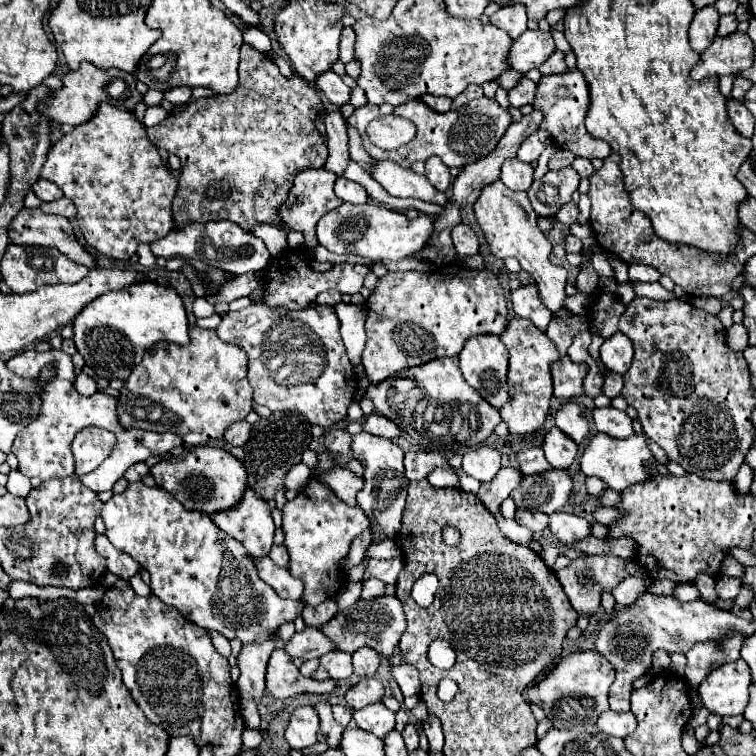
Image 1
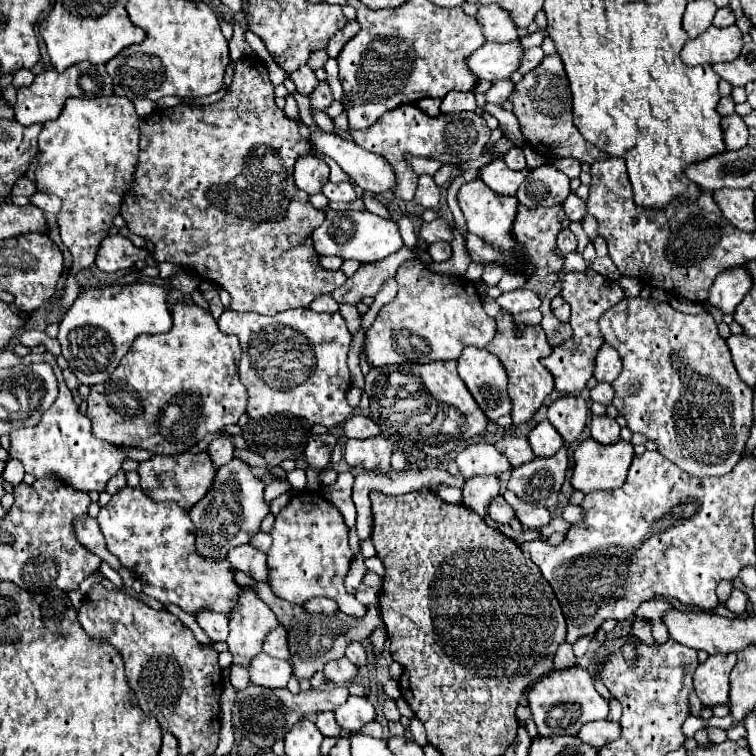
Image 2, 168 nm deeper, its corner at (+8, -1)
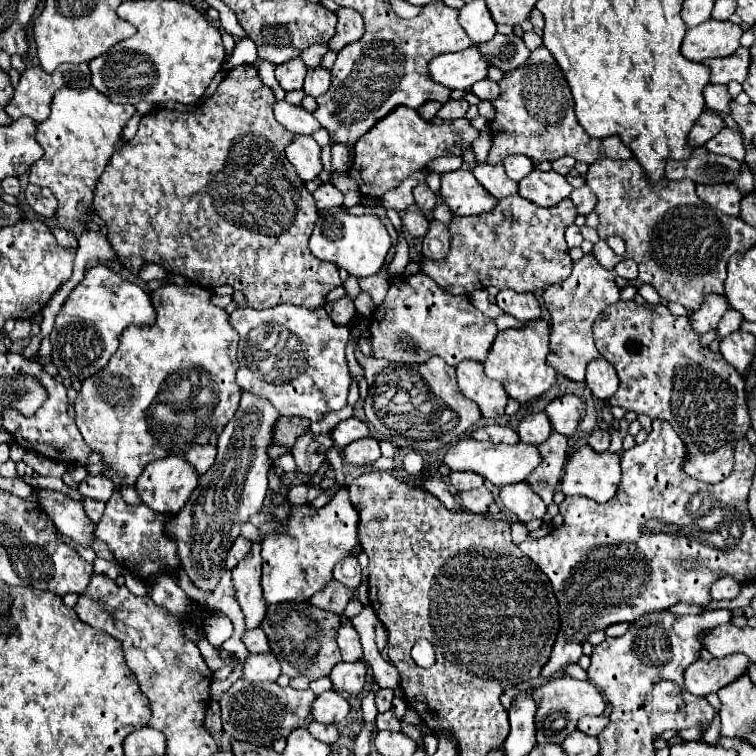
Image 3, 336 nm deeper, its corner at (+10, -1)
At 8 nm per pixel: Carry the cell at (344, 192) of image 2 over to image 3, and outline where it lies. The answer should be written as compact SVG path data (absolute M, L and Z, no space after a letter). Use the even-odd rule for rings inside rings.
M321 184L313 196L317 210L331 210L343 204L343 194L333 184Z

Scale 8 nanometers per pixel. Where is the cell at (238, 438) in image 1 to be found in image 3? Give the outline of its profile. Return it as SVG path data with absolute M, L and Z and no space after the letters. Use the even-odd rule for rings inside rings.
M211 444L205 446L193 446L183 458L195 468L197 474L205 474L211 466L213 466L213 458L215 458L217 448Z

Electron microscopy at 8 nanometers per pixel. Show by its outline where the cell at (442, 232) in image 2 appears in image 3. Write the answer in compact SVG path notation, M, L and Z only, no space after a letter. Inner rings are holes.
M405 212L405 216L401 218L401 224L415 238L423 238L429 230L429 220L423 218L421 212Z

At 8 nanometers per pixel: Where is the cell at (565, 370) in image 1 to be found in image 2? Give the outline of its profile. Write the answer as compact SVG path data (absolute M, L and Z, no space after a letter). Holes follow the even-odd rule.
M585 270L585 272L571 272L565 276L563 282L563 290L561 296L567 304L571 304L571 328L573 328L573 338L563 342L561 346L555 346L551 356L543 358L543 366L553 374L555 378L555 390L561 394L575 394L581 392L587 384L587 380L593 376L593 364L595 364L595 354L597 350L603 346L603 336L599 330L599 318L613 308L615 304L619 304L625 294L621 290L621 286L613 280L607 280L605 276L593 272L593 270ZM575 360L581 360L583 364L577 366Z

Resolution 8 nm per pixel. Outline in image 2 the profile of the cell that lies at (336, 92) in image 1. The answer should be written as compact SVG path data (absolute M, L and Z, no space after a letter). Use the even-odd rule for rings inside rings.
M301 66L299 70L295 70L295 72L291 74L291 80L295 82L297 92L303 94L303 96L309 96L309 94L319 86L319 80L317 80L315 72L313 72L309 66Z

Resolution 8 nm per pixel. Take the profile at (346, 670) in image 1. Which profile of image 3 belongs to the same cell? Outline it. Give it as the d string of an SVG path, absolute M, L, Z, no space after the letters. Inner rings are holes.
M363 660L359 662L339 662L331 670L331 682L333 688L347 694L361 694L365 682L367 682L367 664Z

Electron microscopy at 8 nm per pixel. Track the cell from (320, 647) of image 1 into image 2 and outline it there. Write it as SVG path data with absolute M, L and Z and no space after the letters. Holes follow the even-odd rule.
M277 626L277 630L273 630L267 636L267 642L263 644L263 652L275 658L283 658L289 660L289 644L287 644L287 630L283 626Z

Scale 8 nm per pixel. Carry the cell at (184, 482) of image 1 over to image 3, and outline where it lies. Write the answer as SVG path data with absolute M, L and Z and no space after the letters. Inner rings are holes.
M167 456L151 462L137 480L137 494L155 512L177 512L197 488L197 474L179 456Z

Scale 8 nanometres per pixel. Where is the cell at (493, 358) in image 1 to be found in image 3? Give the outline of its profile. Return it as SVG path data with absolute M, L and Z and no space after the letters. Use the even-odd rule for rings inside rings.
M461 362L457 366L457 382L465 398L473 400L485 418L499 418L505 414L505 388L483 374L481 362Z

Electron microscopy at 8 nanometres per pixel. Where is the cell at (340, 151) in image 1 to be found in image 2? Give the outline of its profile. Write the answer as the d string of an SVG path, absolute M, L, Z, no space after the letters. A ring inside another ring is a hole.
M321 82L321 84L315 88L315 92L309 96L309 100L311 100L311 108L313 108L313 110L325 112L325 110L333 104L333 96L331 96L331 90L329 90L327 82Z

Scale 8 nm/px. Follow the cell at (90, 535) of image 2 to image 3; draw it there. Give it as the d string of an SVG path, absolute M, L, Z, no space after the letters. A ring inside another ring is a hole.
M45 488L37 490L37 500L65 536L87 546L93 542L93 526L89 526L89 518L85 518L81 500L73 500L67 494Z

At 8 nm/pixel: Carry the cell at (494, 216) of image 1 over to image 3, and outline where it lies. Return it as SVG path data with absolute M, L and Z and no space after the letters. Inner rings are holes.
M459 168L441 174L441 196L457 216L475 216L493 210L497 198L493 198L473 176L471 170Z

